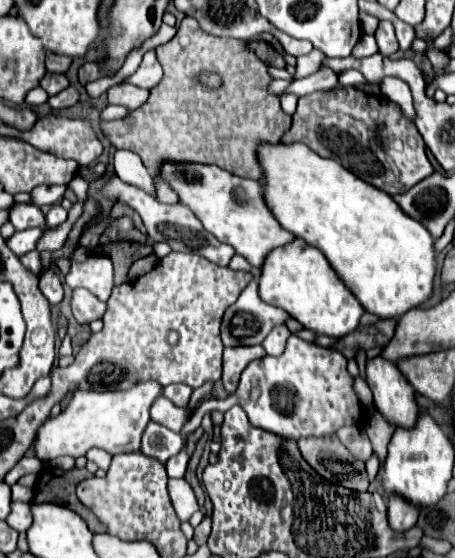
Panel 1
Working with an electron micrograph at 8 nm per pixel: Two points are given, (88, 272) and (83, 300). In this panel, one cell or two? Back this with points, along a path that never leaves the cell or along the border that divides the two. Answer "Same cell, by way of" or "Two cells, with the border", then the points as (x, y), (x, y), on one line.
Two cells, with the border (73, 289), (86, 288), (86, 290), (93, 292), (100, 300), (107, 301)

